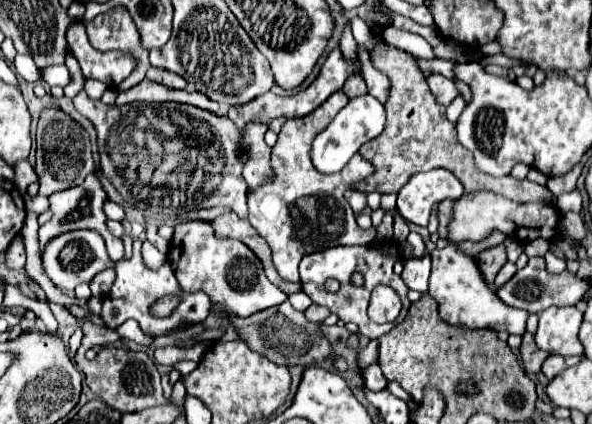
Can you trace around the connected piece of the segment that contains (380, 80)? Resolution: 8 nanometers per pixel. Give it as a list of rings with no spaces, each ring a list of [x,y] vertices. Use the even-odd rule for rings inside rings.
[[[362,45],[358,47],[358,55],[360,55],[360,63],[362,63],[362,75],[368,85],[368,93],[372,93],[378,101],[384,103],[388,97],[388,79],[384,77],[384,73],[380,73],[378,69],[372,67],[370,57]]]

